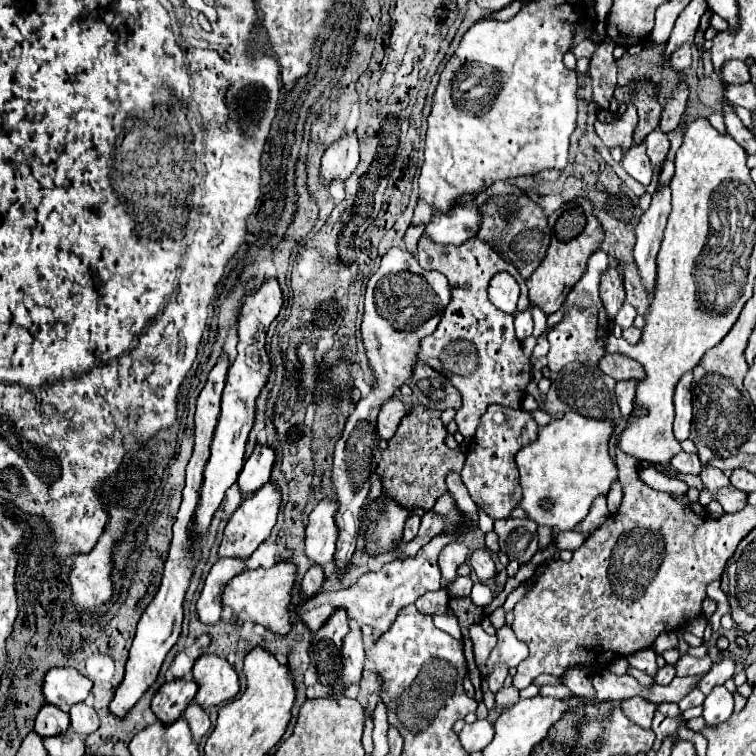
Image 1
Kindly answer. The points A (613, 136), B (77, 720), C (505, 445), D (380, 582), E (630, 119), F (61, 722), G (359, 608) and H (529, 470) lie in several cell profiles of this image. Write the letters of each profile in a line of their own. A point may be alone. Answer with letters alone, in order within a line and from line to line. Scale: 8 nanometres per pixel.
A E
B
C
D G
F
H

